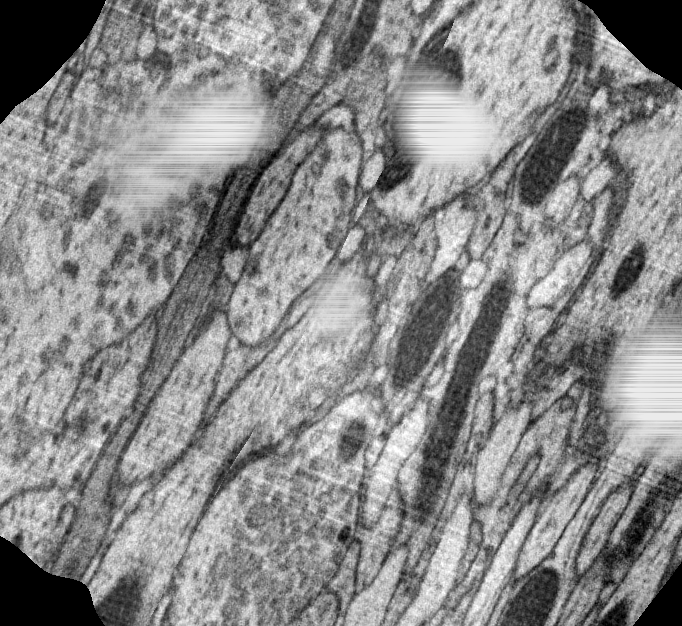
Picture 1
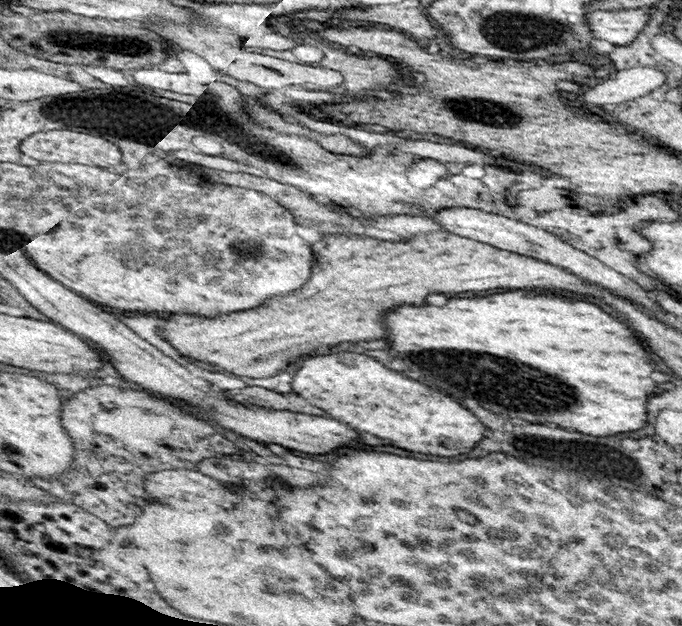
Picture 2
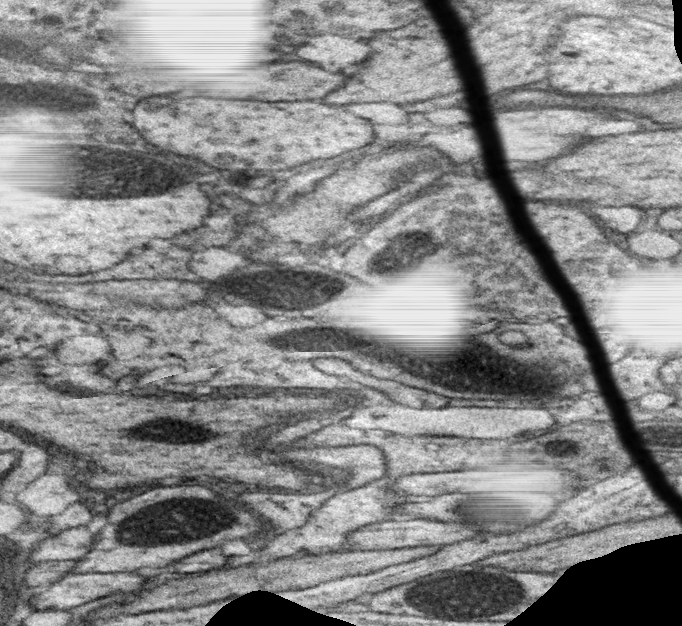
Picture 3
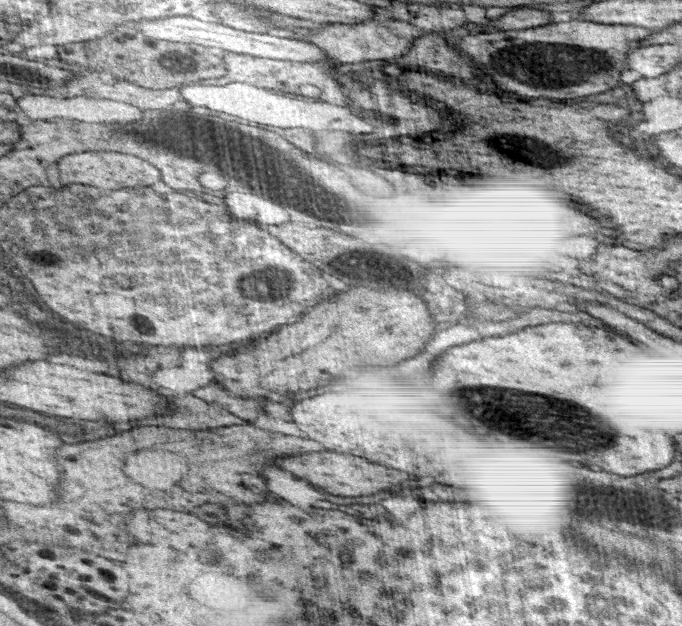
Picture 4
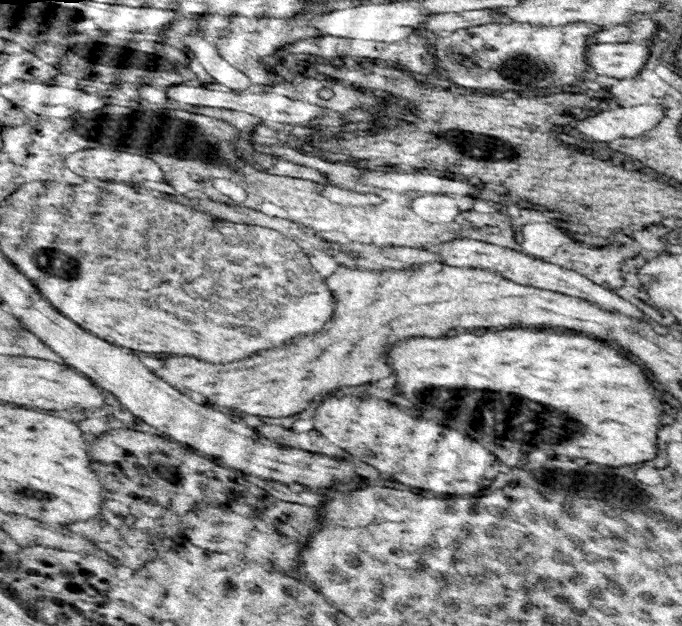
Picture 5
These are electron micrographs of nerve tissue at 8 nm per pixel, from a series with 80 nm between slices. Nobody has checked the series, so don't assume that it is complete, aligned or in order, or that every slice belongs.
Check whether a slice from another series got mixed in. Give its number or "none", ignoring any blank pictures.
none

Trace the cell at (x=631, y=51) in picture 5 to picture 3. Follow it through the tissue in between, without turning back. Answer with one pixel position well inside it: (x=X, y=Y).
(x=72, y=543)

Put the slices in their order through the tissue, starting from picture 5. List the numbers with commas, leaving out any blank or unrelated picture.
5, 2, 4, 3, 1

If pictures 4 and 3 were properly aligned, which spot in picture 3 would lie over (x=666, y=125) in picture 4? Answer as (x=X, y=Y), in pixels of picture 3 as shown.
(x=59, y=479)

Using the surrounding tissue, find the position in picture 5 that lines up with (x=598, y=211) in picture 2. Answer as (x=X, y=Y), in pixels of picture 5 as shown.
(x=612, y=246)

